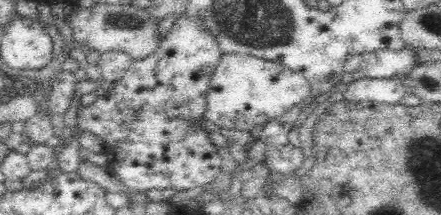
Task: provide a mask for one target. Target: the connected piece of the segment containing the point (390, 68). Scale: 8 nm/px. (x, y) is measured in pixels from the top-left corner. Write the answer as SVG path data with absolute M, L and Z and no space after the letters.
M405 45L399 51L381 50L365 52L361 55L360 68L361 75L366 78L385 78L395 76L407 76L417 65L414 48Z

